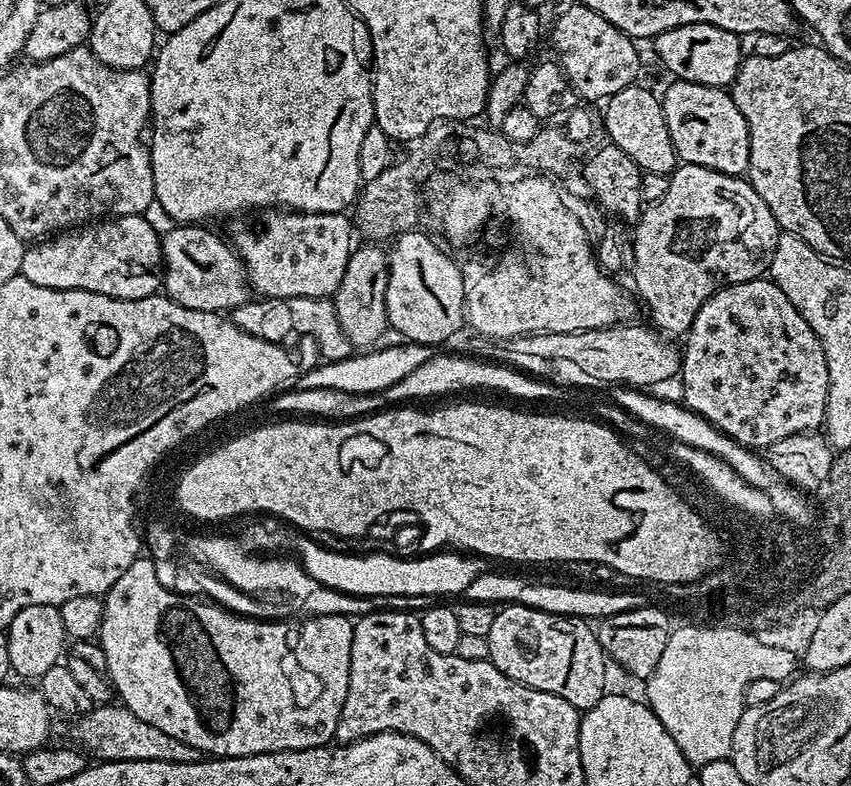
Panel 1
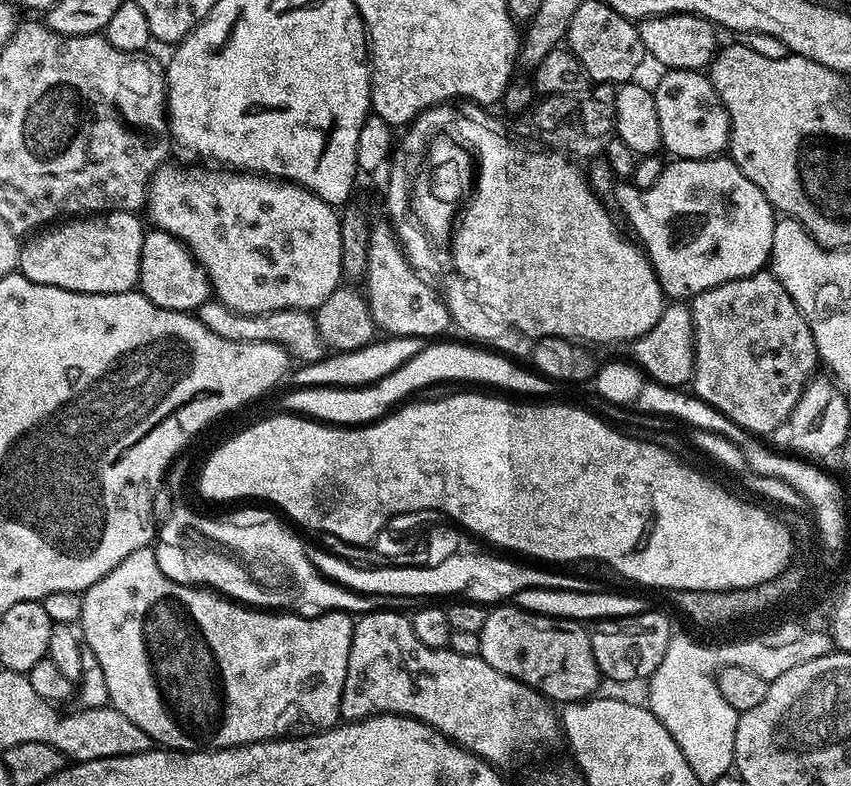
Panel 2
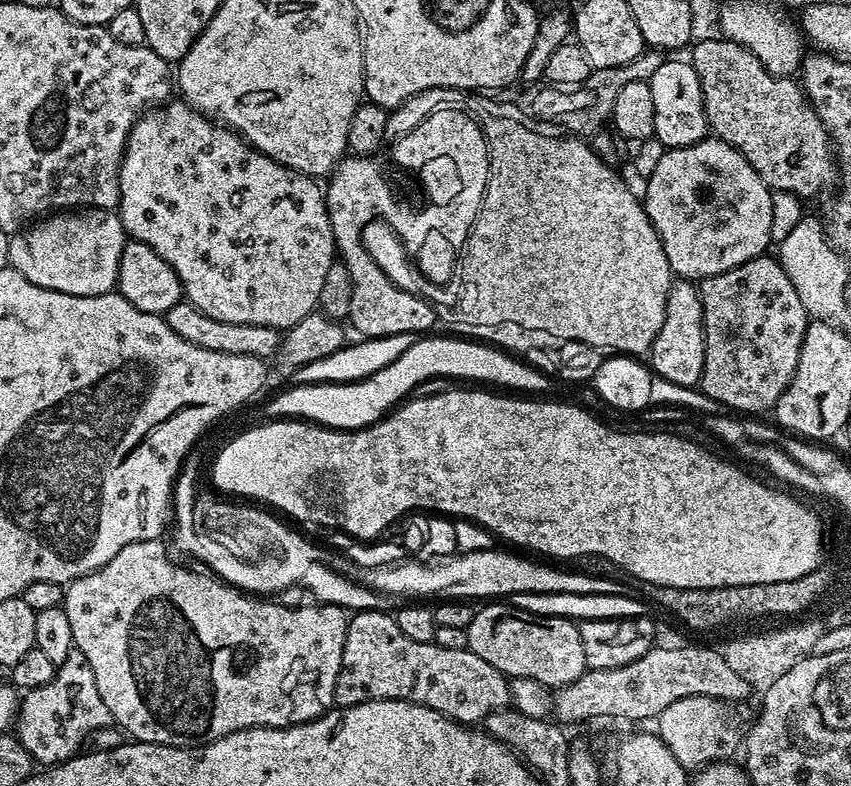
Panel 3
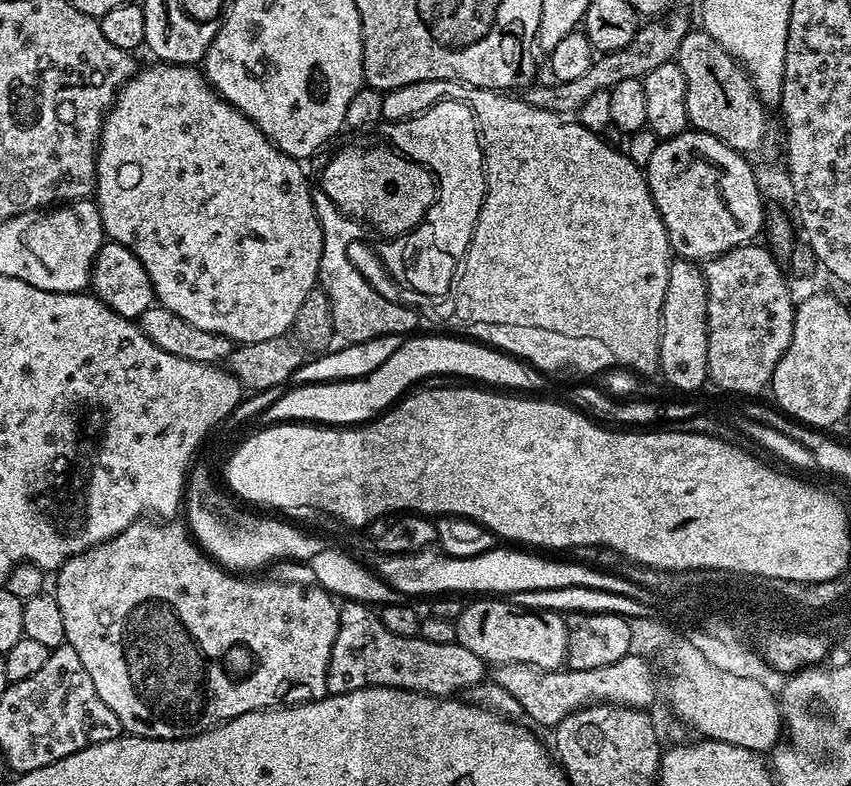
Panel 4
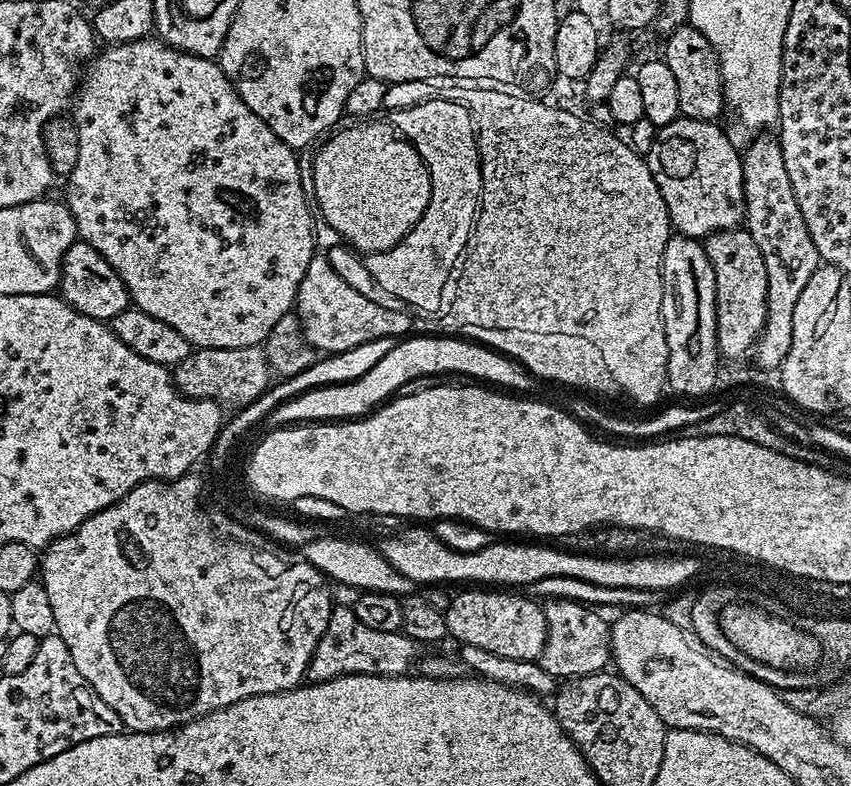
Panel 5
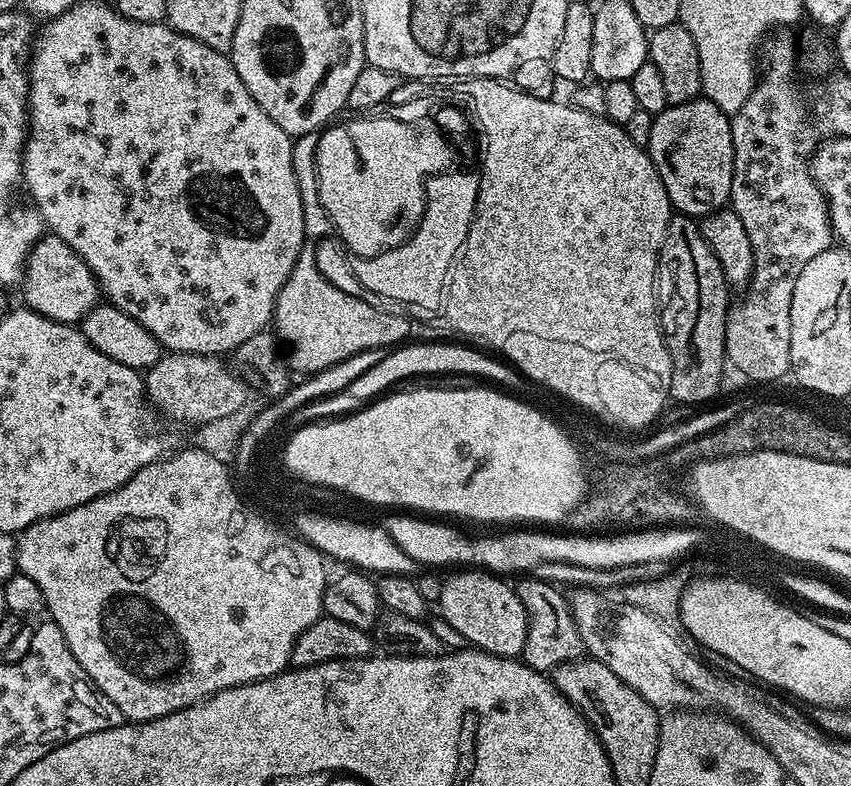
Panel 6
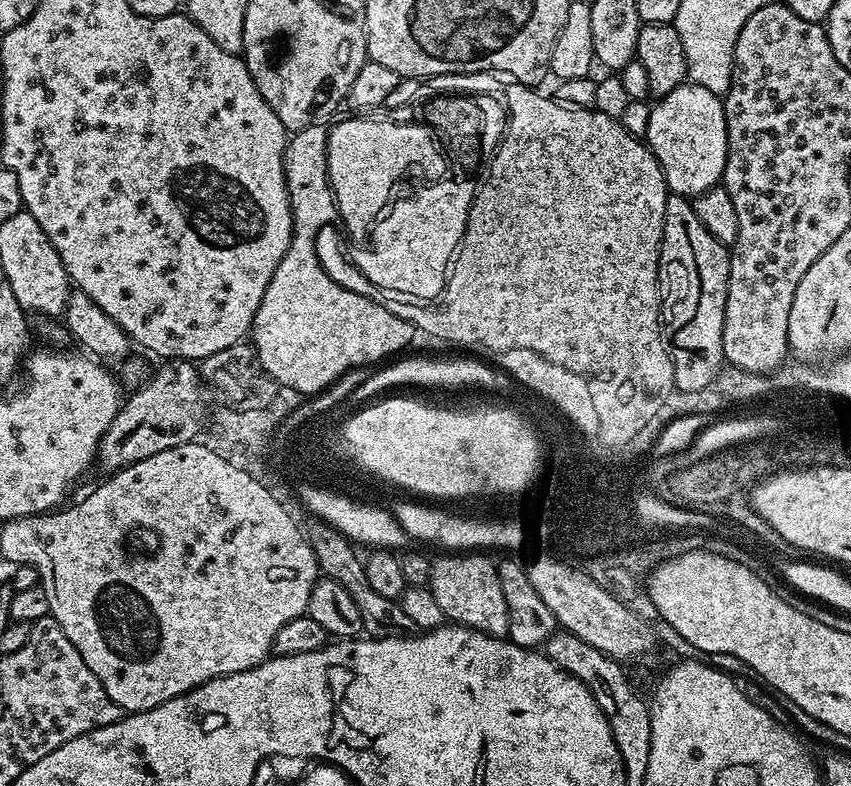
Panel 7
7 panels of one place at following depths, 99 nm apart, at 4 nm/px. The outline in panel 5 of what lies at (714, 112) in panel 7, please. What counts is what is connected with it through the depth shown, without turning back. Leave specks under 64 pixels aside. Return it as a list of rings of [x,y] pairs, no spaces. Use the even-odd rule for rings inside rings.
[[[680,116],[674,122],[657,128],[656,141],[650,146],[648,169],[658,182],[658,190],[666,202],[666,210],[671,227],[681,236],[703,238],[711,232],[721,232],[737,227],[744,218],[744,191],[742,190],[742,159],[728,136],[719,128],[719,123],[710,120],[695,120],[689,116]]]

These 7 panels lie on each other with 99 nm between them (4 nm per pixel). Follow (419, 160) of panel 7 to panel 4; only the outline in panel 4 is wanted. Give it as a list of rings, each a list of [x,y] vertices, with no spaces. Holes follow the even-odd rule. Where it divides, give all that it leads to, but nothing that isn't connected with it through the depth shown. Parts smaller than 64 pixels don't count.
[[[377,146],[338,151],[325,166],[318,184],[340,211],[370,222],[381,237],[395,236],[416,223],[432,199],[431,181],[420,168],[401,157],[381,152]]]

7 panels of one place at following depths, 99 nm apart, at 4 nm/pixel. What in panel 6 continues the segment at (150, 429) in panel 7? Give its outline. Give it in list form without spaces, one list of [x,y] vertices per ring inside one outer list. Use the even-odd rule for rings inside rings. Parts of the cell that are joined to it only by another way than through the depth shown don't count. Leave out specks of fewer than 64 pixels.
[[[168,352],[161,355],[160,361],[153,368],[147,369],[144,376],[144,390],[148,403],[161,417],[169,416],[176,424],[194,424],[194,426],[214,422],[215,419],[223,418],[226,414],[241,409],[249,403],[250,389],[239,375],[227,363],[224,365],[222,361],[220,356],[190,354],[189,352]]]

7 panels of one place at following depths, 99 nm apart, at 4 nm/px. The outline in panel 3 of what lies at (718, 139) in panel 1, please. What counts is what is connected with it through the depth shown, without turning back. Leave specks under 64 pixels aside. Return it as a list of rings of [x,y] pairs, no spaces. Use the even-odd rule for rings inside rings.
[[[665,58],[662,66],[658,66],[647,81],[650,95],[654,97],[654,138],[662,142],[665,150],[694,146],[710,132],[702,98],[702,82],[698,82],[694,66],[687,59],[672,59],[676,58]]]

